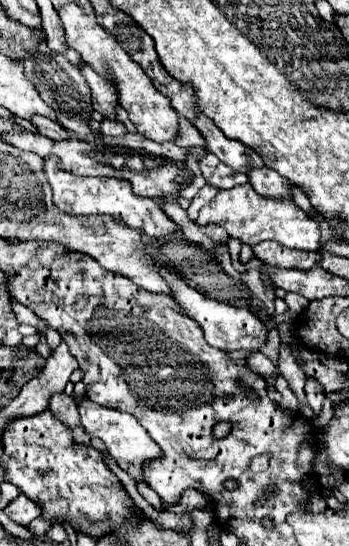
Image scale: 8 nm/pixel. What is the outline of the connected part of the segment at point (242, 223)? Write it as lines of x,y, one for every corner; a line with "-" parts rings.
250,183
236,185
232,189
220,189
218,195
200,209
196,223
202,227
206,227
210,223
220,225
228,231
230,237
234,237
240,243
250,245
250,247
270,239
270,241
278,241
280,245
290,247
290,249
302,249
302,251
320,249
320,227
314,219
310,219
300,207
296,207
294,201
274,201
274,199
258,195
250,187

